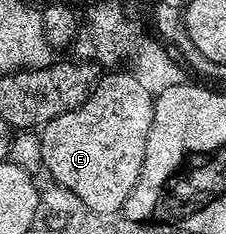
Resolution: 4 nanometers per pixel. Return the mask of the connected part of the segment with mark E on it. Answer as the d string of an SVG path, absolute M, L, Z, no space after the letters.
M114 70L114 75L102 74L96 86L81 105L55 117L40 132L45 171L52 182L74 194L83 205L97 214L115 214L127 201L131 189L139 181L147 153L147 137L153 120L154 96L143 89L134 75Z

